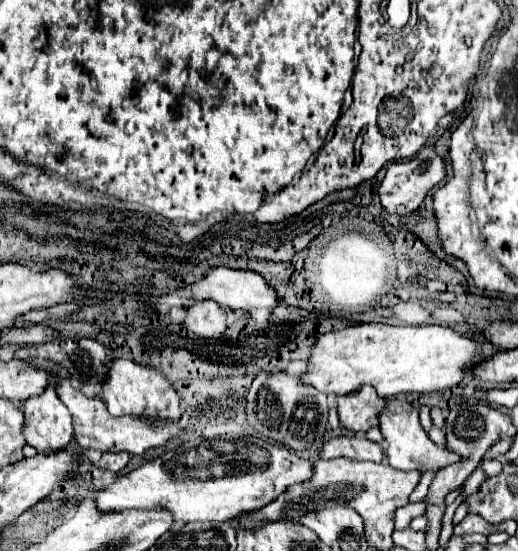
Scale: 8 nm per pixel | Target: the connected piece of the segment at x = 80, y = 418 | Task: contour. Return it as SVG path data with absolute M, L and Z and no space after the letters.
M57 378L57 394L63 400L63 404L73 414L73 426L75 426L75 440L81 448L97 448L101 452L121 452L127 450L129 454L143 454L145 450L165 446L173 434L177 434L179 422L171 420L155 420L149 422L147 418L133 418L133 416L119 416L113 418L107 412L107 406L101 398L87 398L81 390L73 388L67 378Z

